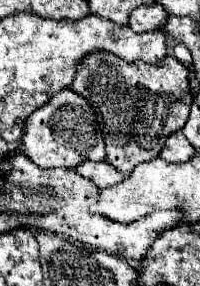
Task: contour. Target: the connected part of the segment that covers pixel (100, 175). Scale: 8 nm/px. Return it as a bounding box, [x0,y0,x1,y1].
[75,161,123,187]

